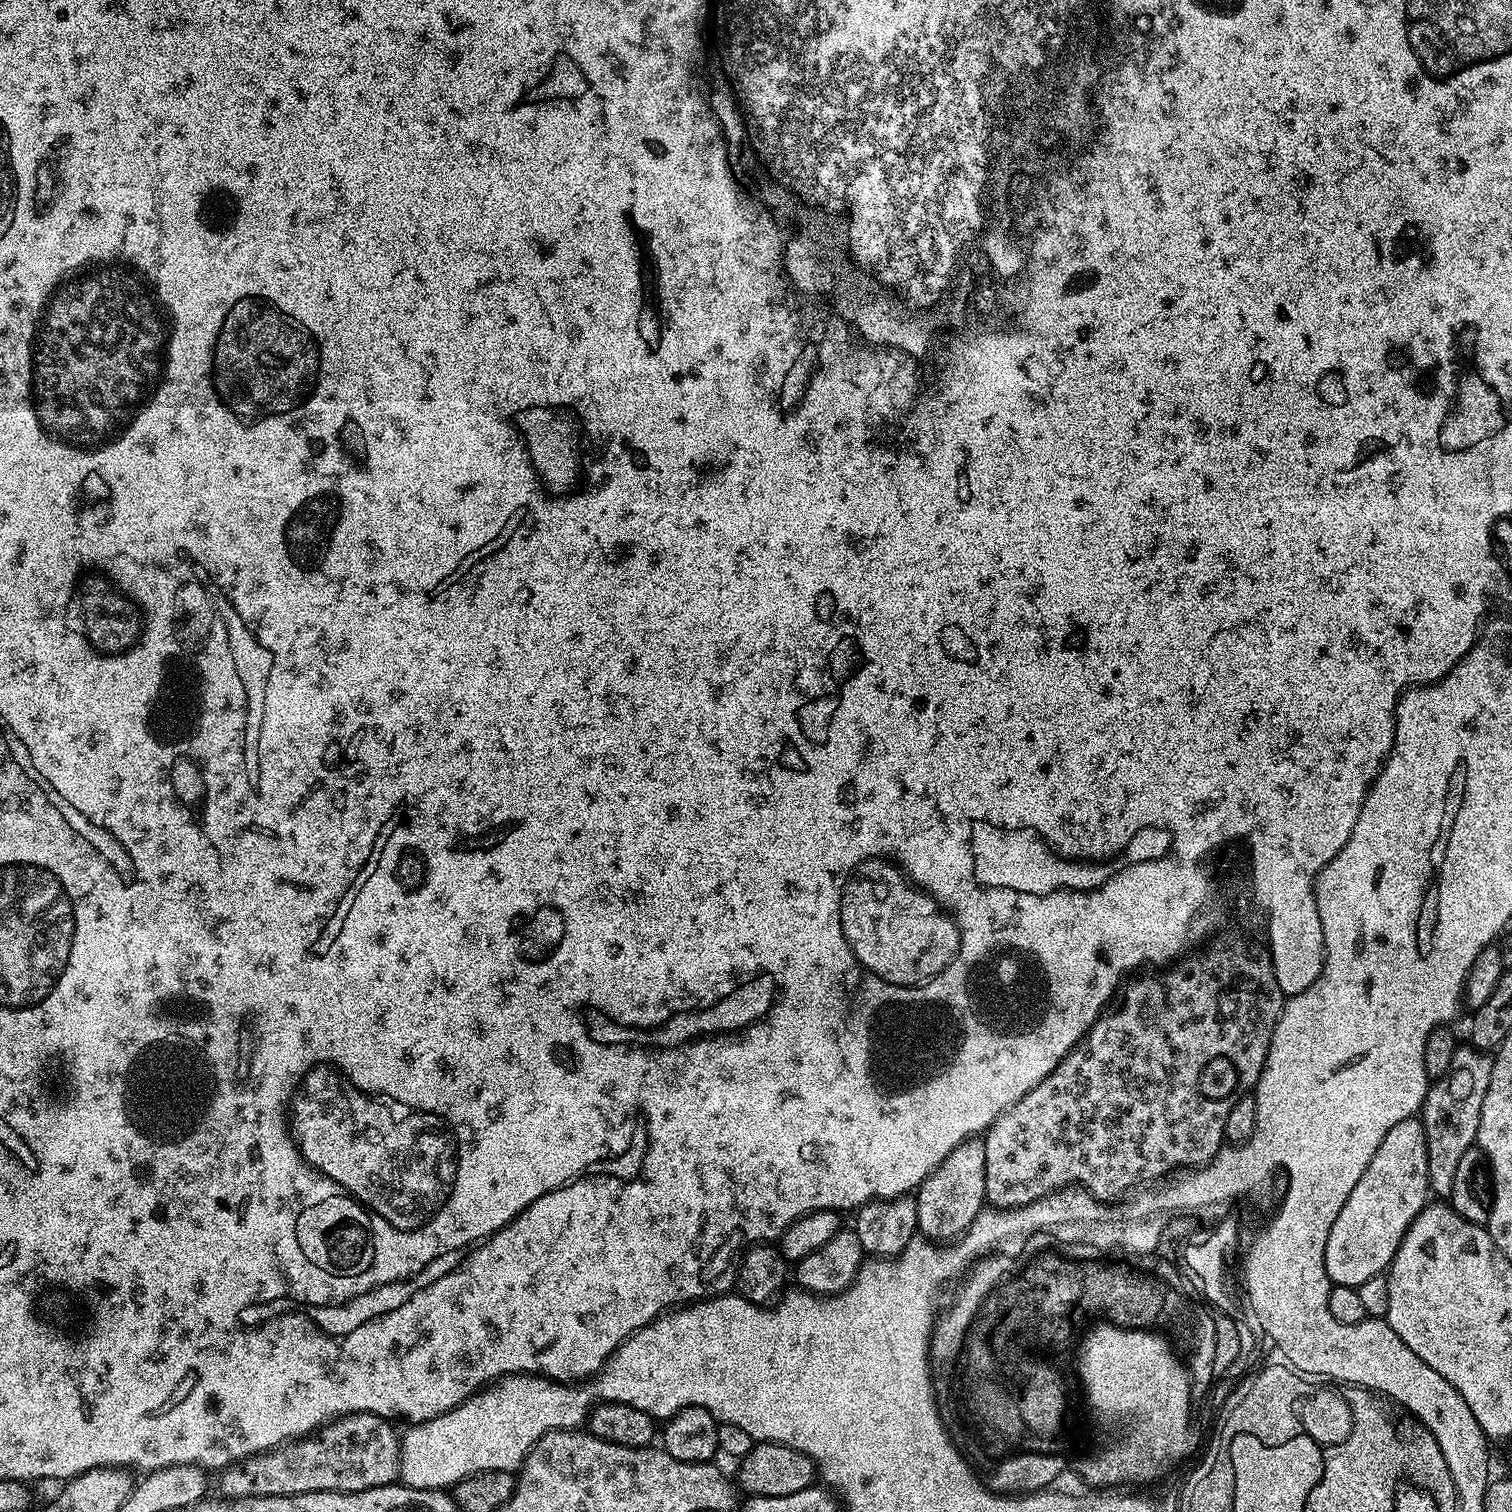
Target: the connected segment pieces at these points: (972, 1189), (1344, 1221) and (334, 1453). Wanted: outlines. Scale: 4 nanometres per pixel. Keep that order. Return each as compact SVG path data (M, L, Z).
M964 1141L924 1179L915 1193L919 1235L932 1242L955 1242L980 1215L986 1201L986 1150L984 1141Z
M1416 1118L1403 1120L1398 1122L1398 1126L1390 1126L1386 1138L1378 1142L1378 1150L1374 1150L1370 1166L1366 1166L1362 1178L1358 1178L1354 1190L1350 1190L1348 1203L1342 1206L1342 1210L1338 1210L1338 1218L1334 1218L1334 1226L1330 1226L1330 1234L1324 1247L1324 1265L1329 1281L1342 1288L1357 1289L1370 1278L1387 1273L1406 1230L1414 1222L1414 1218L1418 1218L1429 1200L1424 1125Z
M355 1412L324 1425L315 1434L273 1448L259 1456L248 1456L219 1473L220 1492L232 1502L274 1495L304 1494L306 1491L361 1492L374 1486L395 1484L401 1479L401 1433L387 1416Z

